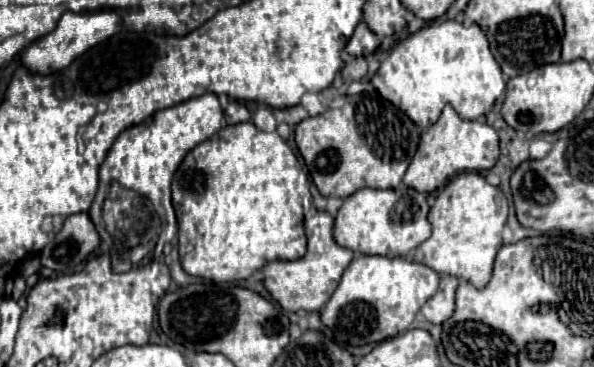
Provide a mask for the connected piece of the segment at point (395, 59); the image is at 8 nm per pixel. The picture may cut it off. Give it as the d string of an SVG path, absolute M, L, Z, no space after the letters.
M456 20L424 26L404 38L380 64L372 76L372 84L382 98L404 110L420 128L432 126L446 104L450 104L460 118L476 120L492 110L496 98L506 88L502 70L488 48L486 34L476 24L466 28Z

